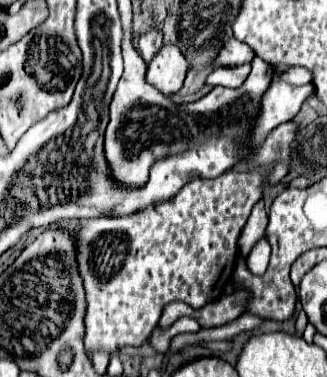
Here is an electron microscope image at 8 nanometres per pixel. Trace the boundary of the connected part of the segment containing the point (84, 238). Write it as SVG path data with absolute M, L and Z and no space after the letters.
M229 169L225 171L221 177L215 179L193 179L189 181L173 199L163 201L163 203L155 203L143 211L137 211L133 215L125 215L125 217L99 217L99 219L83 219L83 221L57 221L53 223L53 227L59 227L67 233L75 233L75 259L79 265L79 275L83 279L85 285L85 297L87 297L87 313L85 313L85 337L83 337L83 345L87 349L87 353L93 351L105 351L109 355L119 353L119 349L123 345L141 345L149 339L153 327L159 323L159 317L165 309L165 305L173 303L173 301L183 301L195 309L203 307L207 301L217 299L219 295L223 295L225 291L225 283L229 283L231 279L231 269L235 265L235 255L237 255L237 239L239 233L243 229L243 225L247 223L247 217L253 209L253 205L263 197L263 187L261 187L261 175L257 171L235 171Z

